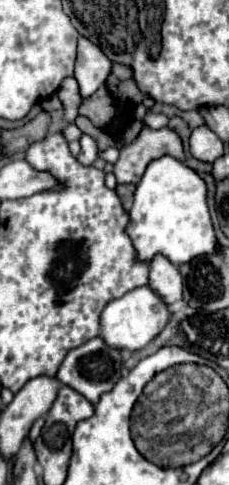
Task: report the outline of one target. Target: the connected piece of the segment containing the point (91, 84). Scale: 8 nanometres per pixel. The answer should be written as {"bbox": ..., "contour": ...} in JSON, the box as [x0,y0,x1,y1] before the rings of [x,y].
{"bbox":[74,37,112,97],"contour":[[[80,37],[74,77],[78,79],[82,97],[94,95],[96,89],[106,83],[110,71],[112,61],[102,53],[102,49],[98,49],[98,45],[94,45],[92,41],[86,41],[86,37]]]}

